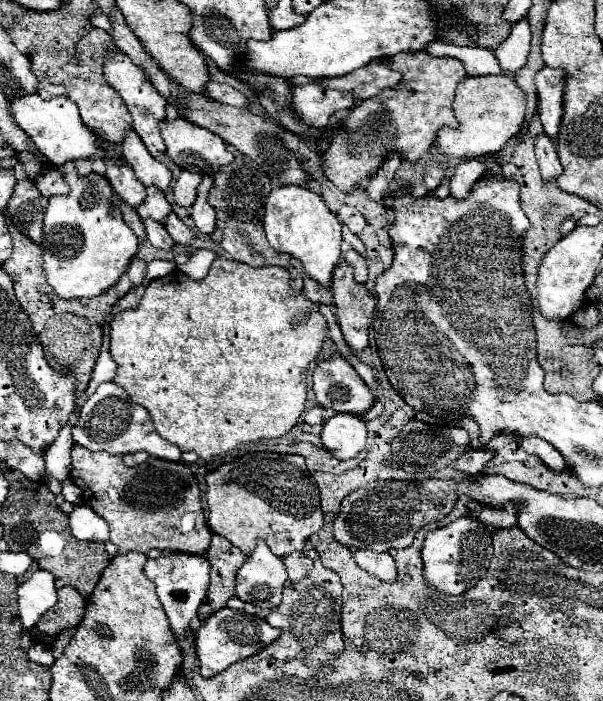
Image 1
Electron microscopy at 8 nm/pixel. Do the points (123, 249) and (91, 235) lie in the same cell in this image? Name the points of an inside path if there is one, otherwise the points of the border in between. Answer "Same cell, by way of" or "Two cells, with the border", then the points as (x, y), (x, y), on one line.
Same cell, by way of (107, 245)

